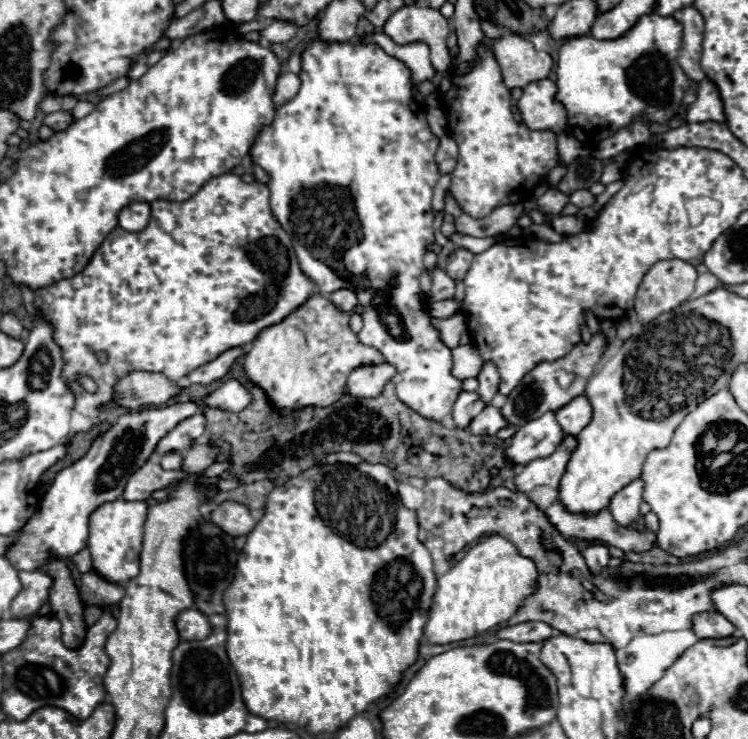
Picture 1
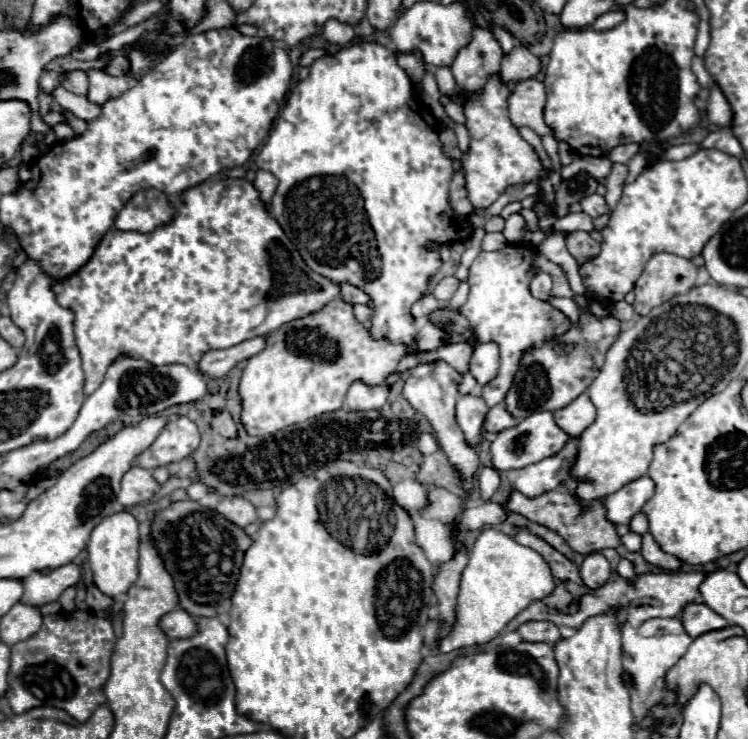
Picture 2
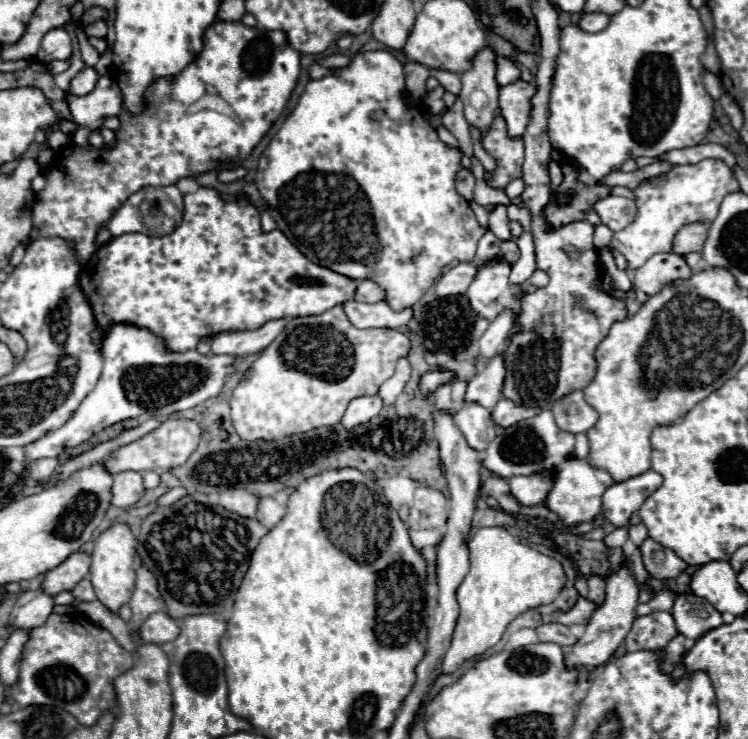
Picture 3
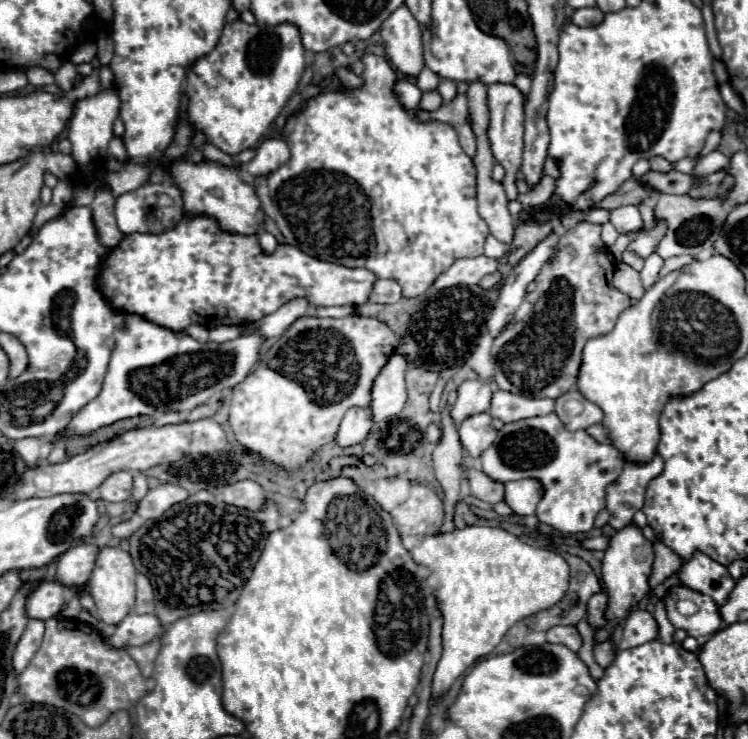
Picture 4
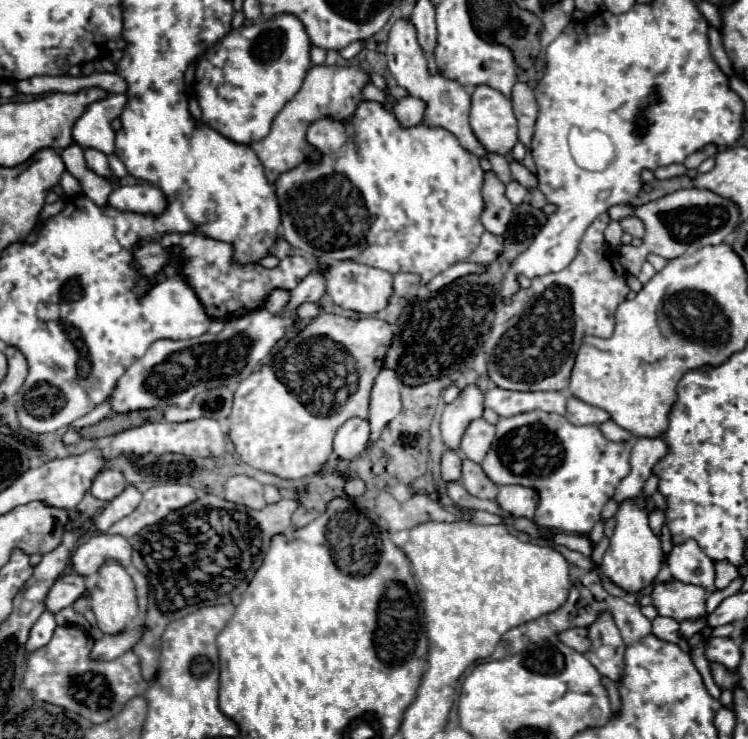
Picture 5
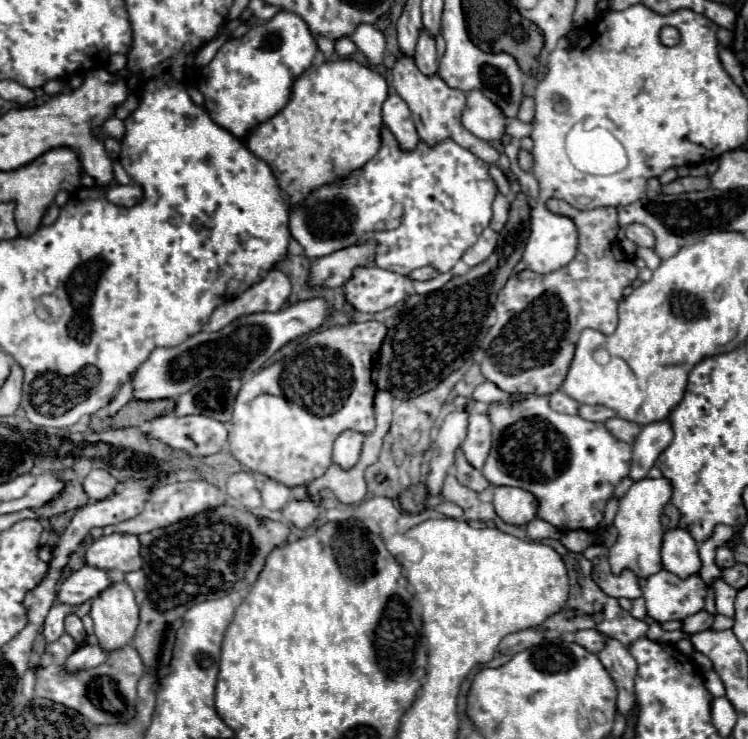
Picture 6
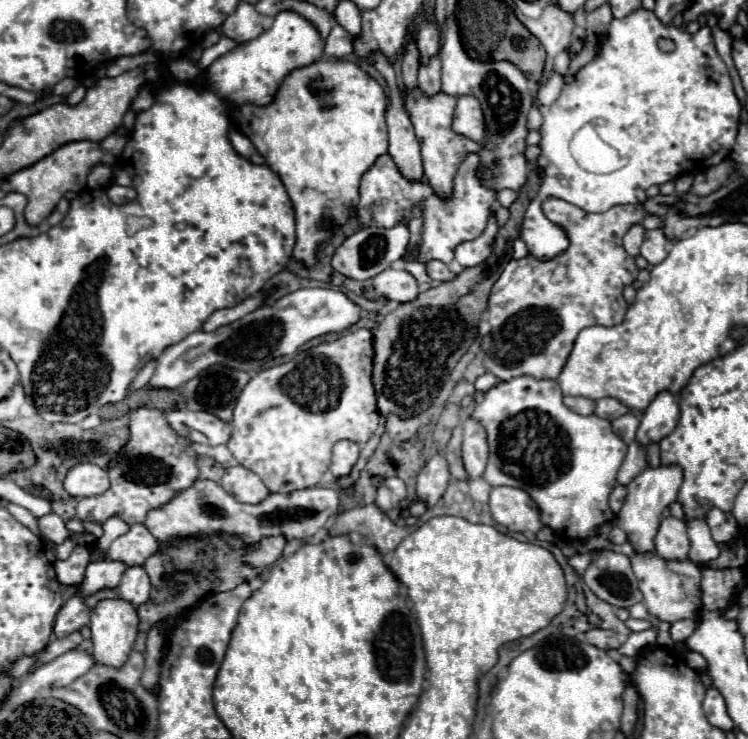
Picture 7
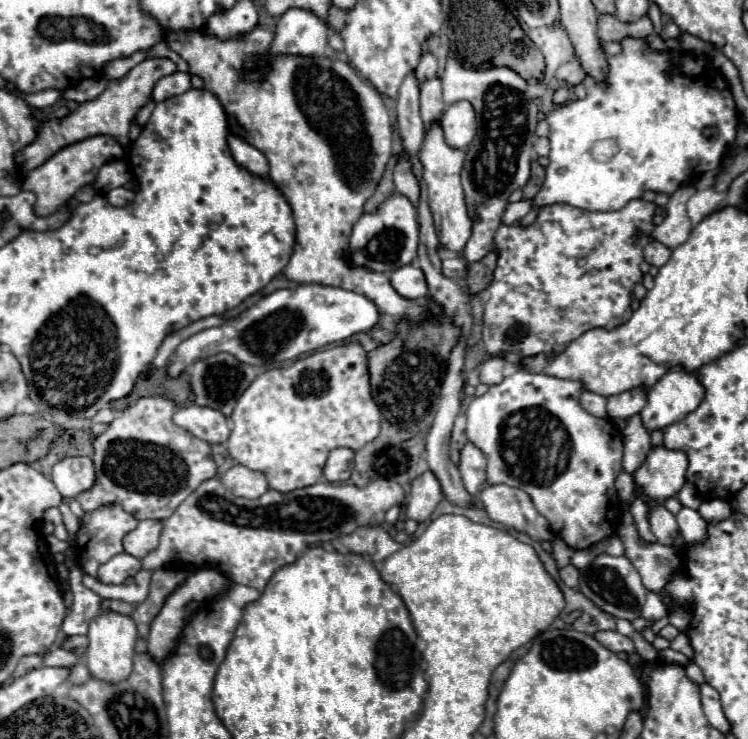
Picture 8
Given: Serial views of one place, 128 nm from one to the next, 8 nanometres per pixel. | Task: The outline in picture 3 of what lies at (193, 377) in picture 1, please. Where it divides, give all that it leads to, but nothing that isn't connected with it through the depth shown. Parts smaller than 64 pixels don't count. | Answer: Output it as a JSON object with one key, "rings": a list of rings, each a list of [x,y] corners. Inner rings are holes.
{"rings":[[[270,320],[252,332],[228,332],[212,338],[212,354],[228,354],[232,358],[242,358],[248,354],[258,354],[284,330],[288,320]]]}

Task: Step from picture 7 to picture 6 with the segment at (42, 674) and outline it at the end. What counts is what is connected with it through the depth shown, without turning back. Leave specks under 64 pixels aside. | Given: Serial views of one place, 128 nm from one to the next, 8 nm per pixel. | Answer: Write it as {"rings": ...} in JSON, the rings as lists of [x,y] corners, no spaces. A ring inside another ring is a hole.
{"rings":[[[84,644],[80,646],[66,662],[66,668],[70,672],[78,672],[78,670],[86,670],[86,668],[94,668],[104,664],[104,660],[108,658],[108,652],[104,652],[104,648],[100,648],[98,644]]]}

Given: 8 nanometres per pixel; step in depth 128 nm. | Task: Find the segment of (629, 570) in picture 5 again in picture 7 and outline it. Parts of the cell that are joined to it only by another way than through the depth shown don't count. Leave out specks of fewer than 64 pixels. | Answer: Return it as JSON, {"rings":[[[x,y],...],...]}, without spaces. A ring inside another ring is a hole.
{"rings":[[[658,466],[658,468],[646,468],[640,476],[636,476],[628,484],[628,496],[624,500],[622,510],[618,512],[614,522],[618,528],[622,528],[628,536],[628,542],[636,552],[654,552],[654,538],[656,528],[660,528],[662,512],[676,500],[676,494],[682,484],[682,470],[678,466]]]}

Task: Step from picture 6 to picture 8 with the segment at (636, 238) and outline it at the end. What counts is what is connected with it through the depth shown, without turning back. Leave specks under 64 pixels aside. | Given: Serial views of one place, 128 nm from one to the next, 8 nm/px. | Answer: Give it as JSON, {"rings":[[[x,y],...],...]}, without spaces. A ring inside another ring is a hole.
{"rings":[[[650,240],[650,242],[644,246],[644,260],[646,260],[648,264],[652,264],[652,266],[658,266],[658,268],[668,262],[670,254],[672,254],[672,250],[666,248],[664,244],[660,244],[658,240]]]}

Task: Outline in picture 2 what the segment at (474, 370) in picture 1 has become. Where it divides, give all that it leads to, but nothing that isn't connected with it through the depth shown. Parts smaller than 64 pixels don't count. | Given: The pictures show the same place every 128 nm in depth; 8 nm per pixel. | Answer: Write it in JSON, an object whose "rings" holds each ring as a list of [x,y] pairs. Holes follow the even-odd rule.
{"rings":[[[464,342],[464,344],[446,344],[446,346],[442,346],[434,352],[434,358],[446,360],[456,372],[466,374],[472,352],[474,352],[474,346],[468,344],[468,342]]]}

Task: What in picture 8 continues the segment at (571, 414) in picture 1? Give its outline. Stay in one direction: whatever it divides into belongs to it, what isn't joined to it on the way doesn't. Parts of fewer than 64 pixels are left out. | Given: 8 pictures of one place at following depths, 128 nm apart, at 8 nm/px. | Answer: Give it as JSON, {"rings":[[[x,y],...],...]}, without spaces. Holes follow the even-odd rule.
{"rings":[[[642,388],[622,392],[608,398],[608,416],[610,418],[632,418],[636,416],[646,404],[646,392]]]}

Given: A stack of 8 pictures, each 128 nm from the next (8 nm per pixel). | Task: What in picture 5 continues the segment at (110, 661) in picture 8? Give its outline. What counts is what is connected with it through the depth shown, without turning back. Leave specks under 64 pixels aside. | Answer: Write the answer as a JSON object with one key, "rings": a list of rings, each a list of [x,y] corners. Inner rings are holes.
{"rings":[[[106,560],[98,570],[98,582],[90,590],[92,610],[104,634],[118,634],[132,626],[138,614],[136,590],[128,570],[118,560]]]}

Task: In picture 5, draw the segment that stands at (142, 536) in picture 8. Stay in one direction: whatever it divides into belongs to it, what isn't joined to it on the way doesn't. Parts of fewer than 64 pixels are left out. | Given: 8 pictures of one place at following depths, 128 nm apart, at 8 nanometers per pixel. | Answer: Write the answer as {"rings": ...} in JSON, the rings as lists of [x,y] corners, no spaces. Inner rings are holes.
{"rings":[[[100,534],[92,536],[90,540],[82,542],[76,552],[72,552],[70,564],[72,572],[80,576],[90,576],[96,574],[98,568],[104,564],[104,560],[114,558],[122,566],[128,566],[132,560],[132,546],[126,538],[122,536],[110,536],[110,534]]]}

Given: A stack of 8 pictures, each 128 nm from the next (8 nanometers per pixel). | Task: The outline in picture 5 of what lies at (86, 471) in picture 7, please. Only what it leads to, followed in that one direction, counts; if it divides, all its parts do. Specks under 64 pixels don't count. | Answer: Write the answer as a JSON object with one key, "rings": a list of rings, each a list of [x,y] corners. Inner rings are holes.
{"rings":[[[106,468],[102,470],[96,480],[92,482],[92,494],[98,498],[98,500],[104,500],[104,502],[110,502],[114,500],[116,496],[120,496],[126,488],[126,480],[122,476],[122,472],[116,472],[112,468]]]}

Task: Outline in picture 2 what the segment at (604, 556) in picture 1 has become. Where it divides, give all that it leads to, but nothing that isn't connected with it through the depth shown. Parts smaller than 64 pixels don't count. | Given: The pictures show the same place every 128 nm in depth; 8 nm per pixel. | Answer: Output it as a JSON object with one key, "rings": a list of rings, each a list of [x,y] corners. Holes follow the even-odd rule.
{"rings":[[[594,552],[594,554],[588,554],[580,566],[580,576],[584,580],[584,584],[592,590],[600,588],[602,584],[608,582],[610,578],[610,564],[608,560],[600,554],[600,552]]]}

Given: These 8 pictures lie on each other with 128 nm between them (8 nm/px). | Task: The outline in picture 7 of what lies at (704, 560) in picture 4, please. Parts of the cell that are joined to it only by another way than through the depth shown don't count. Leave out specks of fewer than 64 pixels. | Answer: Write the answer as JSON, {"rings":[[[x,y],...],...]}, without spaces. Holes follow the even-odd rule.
{"rings":[[[664,518],[660,530],[656,534],[656,554],[664,556],[664,560],[688,560],[690,540],[686,532],[686,524],[676,518]]]}

